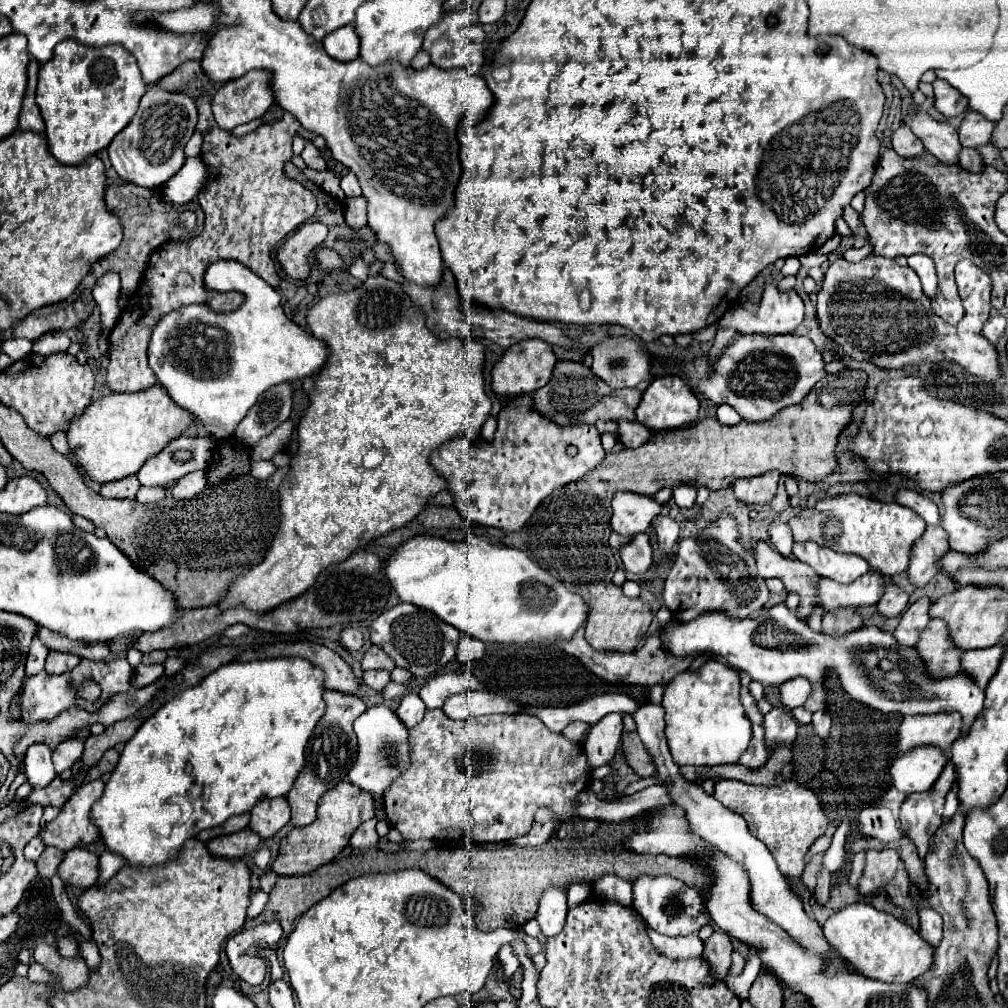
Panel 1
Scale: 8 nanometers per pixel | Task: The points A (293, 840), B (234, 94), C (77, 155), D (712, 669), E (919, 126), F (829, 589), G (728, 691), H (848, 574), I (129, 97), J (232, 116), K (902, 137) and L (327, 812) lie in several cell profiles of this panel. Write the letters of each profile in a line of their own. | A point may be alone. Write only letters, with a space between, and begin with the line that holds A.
A L
B J
C I
D G
E
F
H
K

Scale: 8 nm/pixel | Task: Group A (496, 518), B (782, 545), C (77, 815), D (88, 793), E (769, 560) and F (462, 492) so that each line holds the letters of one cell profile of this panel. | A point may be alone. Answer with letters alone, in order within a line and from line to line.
A F
B
C D
E

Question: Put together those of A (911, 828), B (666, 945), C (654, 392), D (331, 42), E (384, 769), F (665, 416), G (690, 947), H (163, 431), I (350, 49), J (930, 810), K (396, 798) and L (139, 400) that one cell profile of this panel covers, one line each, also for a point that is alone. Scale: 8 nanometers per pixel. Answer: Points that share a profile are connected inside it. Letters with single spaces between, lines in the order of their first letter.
A J
B G
C F
D I
E
H L
K

